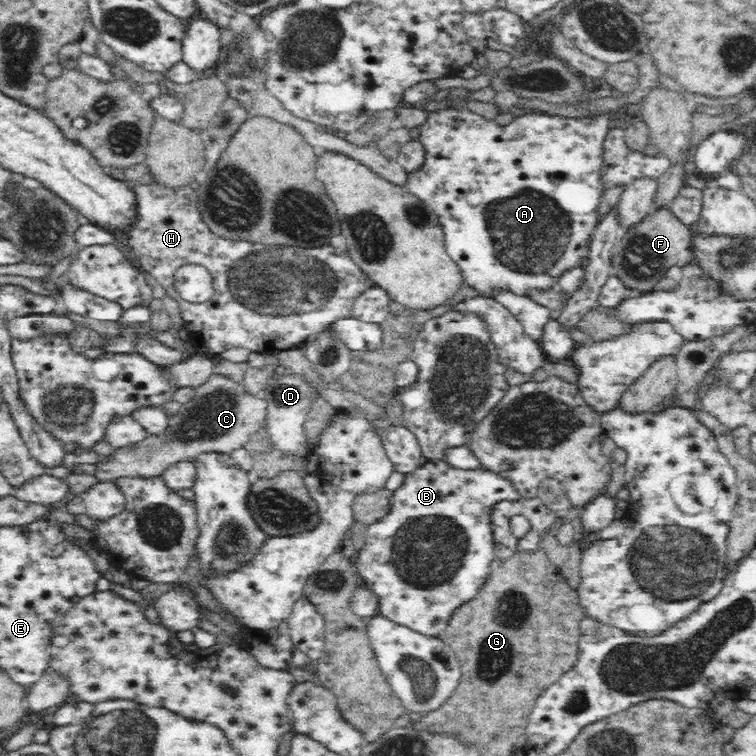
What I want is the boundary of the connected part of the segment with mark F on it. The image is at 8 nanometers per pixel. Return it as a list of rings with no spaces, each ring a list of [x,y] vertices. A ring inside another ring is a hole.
[[[667,207],[656,208],[640,222],[623,230],[612,255],[614,274],[632,288],[652,291],[656,282],[674,265],[682,265],[689,255],[691,246],[691,229]]]

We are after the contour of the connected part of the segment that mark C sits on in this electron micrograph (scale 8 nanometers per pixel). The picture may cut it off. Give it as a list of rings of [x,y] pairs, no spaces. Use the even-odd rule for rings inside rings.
[[[214,375],[211,381],[197,387],[196,396],[181,406],[181,409],[175,415],[169,417],[170,426],[166,434],[160,436],[149,435],[146,441],[130,446],[130,448],[116,449],[116,454],[112,458],[104,457],[104,462],[97,465],[95,476],[101,483],[114,483],[118,479],[124,478],[144,478],[152,480],[164,476],[174,464],[180,462],[195,462],[198,456],[205,453],[228,454],[234,450],[243,448],[249,443],[249,437],[257,431],[265,421],[267,415],[267,402],[258,395],[250,395],[242,390],[240,383],[224,375]]]

